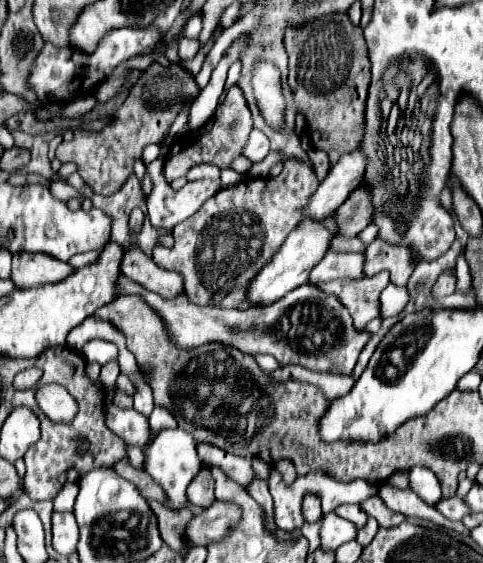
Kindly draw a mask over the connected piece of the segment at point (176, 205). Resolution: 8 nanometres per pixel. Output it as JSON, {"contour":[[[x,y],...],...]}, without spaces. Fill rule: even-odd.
{"contour":[[[156,159],[148,165],[148,173],[152,173],[152,181],[156,181],[156,189],[152,189],[146,198],[150,223],[158,229],[172,229],[174,225],[186,221],[194,215],[204,201],[214,197],[220,191],[220,179],[200,179],[186,183],[180,191],[174,191],[164,181],[162,161]]]}

